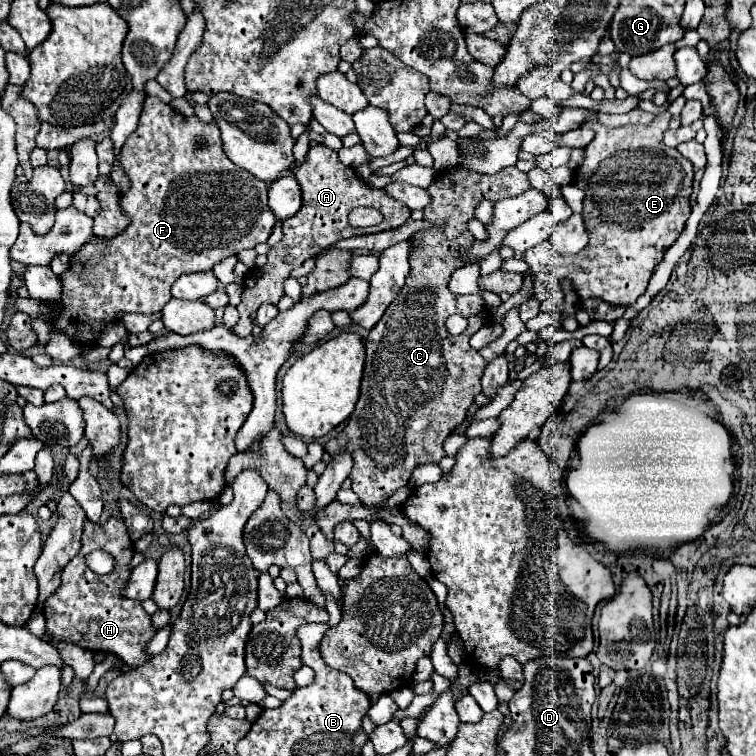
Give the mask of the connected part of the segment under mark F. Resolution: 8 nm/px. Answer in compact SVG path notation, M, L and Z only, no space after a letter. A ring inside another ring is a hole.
M145 97L145 103L143 103L143 113L141 113L141 119L139 119L139 127L137 131L125 141L125 145L121 147L121 153L119 153L119 163L125 171L125 175L129 175L129 191L127 195L121 195L119 197L119 207L121 211L129 217L129 225L123 233L115 235L115 237L97 237L93 235L91 241L87 241L73 257L71 257L71 263L69 263L69 269L65 273L59 275L61 279L61 285L63 285L63 291L61 291L61 297L57 301L47 301L45 305L49 307L49 315L45 317L31 317L31 329L33 333L37 335L37 345L39 347L45 347L51 339L53 333L63 333L67 337L71 337L79 347L93 347L99 339L99 335L113 323L119 321L119 315L121 313L157 313L163 309L163 305L169 301L171 297L171 285L179 279L179 275L183 273L197 273L197 271L211 271L213 265L217 265L219 261L223 261L225 257L229 255L237 255L239 251L243 249L253 249L257 243L261 241L267 241L267 237L271 235L271 229L275 225L275 215L269 211L269 205L267 205L267 185L249 175L245 169L237 167L233 161L227 159L227 155L223 153L221 149L221 139L219 139L219 129L215 123L203 123L199 121L195 115L193 117L185 117L181 113L177 113L175 109L171 109L167 103L163 103L159 97Z

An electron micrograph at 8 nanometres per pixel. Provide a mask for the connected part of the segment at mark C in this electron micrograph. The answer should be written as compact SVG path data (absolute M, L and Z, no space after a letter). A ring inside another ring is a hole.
M507 167L497 175L477 175L475 171L445 169L435 181L427 187L431 203L425 207L425 219L433 221L431 229L417 231L411 237L411 271L399 295L387 307L379 323L369 331L365 339L367 359L361 379L361 393L355 405L355 411L349 415L345 429L331 437L325 445L329 455L339 455L347 451L353 459L353 469L349 479L353 481L353 491L365 505L375 505L385 501L395 489L405 487L413 469L421 463L439 463L445 457L443 441L449 433L463 423L467 409L473 405L477 393L481 393L481 371L485 369L485 359L469 345L469 337L487 323L485 303L481 295L455 295L447 289L447 281L455 269L461 267L457 263L457 247L469 247L473 243L473 235L467 229L467 219L473 217L477 203L485 197L491 201L499 201L503 197L521 195L531 187L527 173L521 173L517 167ZM453 314L463 315L469 319L469 327L461 335L447 333L447 317Z

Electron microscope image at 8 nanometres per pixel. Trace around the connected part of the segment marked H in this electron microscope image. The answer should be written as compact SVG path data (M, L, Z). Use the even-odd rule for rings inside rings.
M109 517L105 523L93 523L87 519L83 523L81 551L63 567L61 585L55 591L53 599L49 599L49 603L45 603L43 607L43 615L47 621L47 637L51 641L67 641L89 651L113 653L129 667L141 667L153 657L147 653L147 645L157 633L151 615L143 609L139 601L127 599L123 595L123 589L127 587L131 575L131 545L133 541L129 541L123 517ZM95 549L103 549L113 555L115 567L111 573L97 575L87 567L85 557Z

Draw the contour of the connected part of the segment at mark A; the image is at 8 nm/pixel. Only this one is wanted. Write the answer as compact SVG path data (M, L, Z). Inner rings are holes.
M315 145L307 151L307 157L303 163L293 163L291 171L295 179L301 185L301 197L303 205L301 209L283 221L283 239L273 245L267 253L267 263L265 267L253 267L247 271L245 281L243 281L243 295L241 303L237 305L239 309L239 323L233 327L233 333L239 337L247 337L253 331L253 321L251 315L259 309L263 303L277 305L279 299L285 295L283 293L283 283L291 275L295 267L299 267L305 259L315 257L321 249L327 249L339 239L347 237L357 237L357 235L369 235L369 233L379 233L379 231L389 231L395 227L401 227L411 211L403 203L391 199L383 189L369 187L353 167L347 167L339 161L335 151L329 151L325 145ZM357 207L373 207L383 213L381 225L367 227L367 229L357 229L349 225L349 213Z

